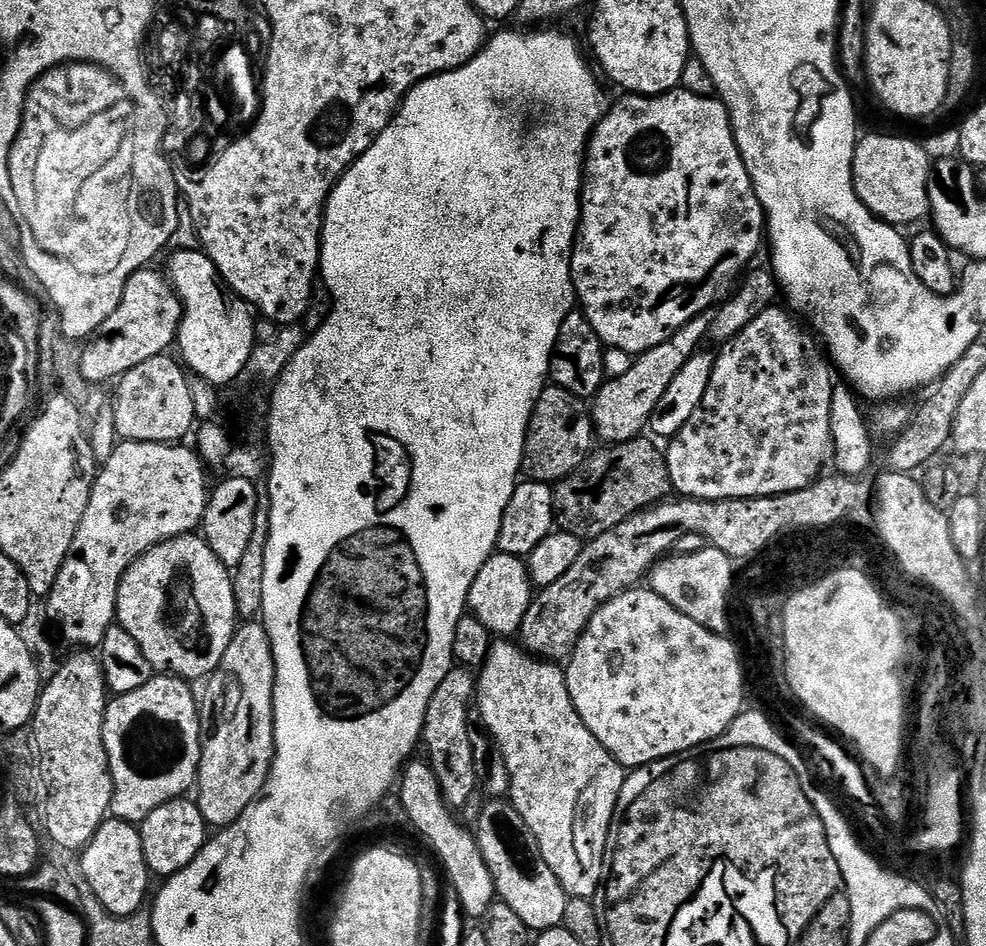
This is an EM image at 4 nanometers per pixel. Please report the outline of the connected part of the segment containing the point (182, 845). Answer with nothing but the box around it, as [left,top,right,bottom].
[140,798,210,878]

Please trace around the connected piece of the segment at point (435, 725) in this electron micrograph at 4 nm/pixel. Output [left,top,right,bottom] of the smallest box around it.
[422,666,478,810]

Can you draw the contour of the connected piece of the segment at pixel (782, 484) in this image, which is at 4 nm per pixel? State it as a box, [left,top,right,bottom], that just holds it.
[666,307,834,500]

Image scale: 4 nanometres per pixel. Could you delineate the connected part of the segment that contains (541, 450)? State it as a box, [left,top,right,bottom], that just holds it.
[523,386,594,486]

